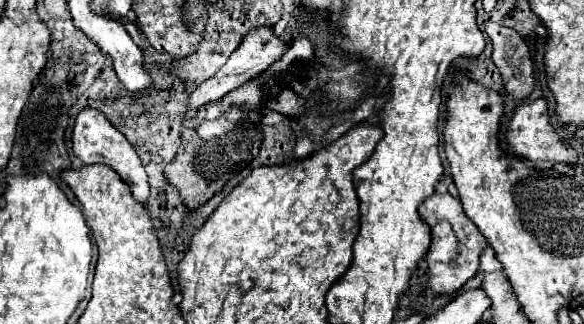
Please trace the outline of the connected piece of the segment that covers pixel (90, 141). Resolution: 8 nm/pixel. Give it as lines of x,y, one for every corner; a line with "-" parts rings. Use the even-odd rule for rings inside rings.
85,107
79,111
75,119
71,143
73,143
73,155
81,159
81,163
85,165
103,163
103,165
113,167
119,173
119,177
131,187
131,193
135,195
135,199
139,203
145,203
145,199
149,197
149,185
147,185
147,173
141,165
141,159
133,151
131,143
125,139
125,135
121,135
121,131
117,131
101,111
93,107

